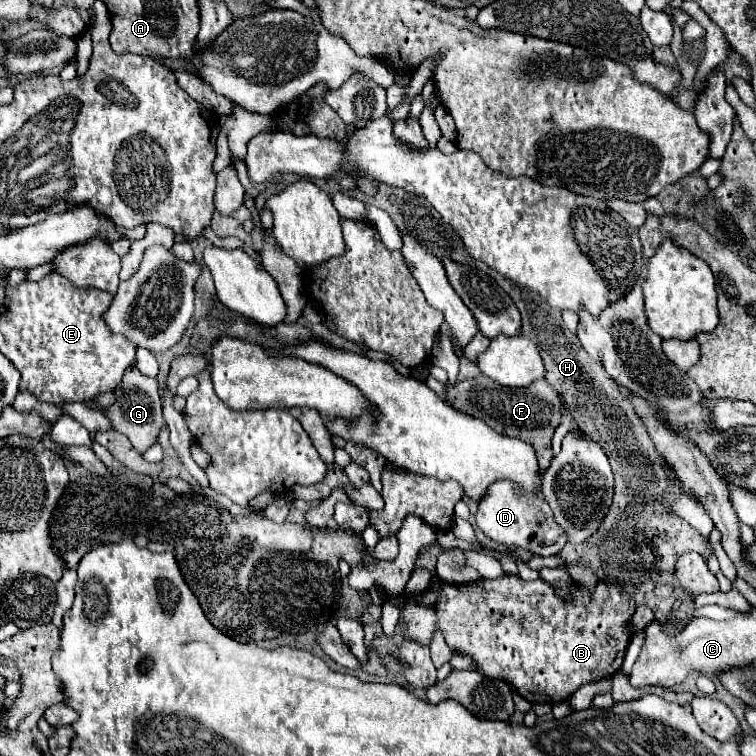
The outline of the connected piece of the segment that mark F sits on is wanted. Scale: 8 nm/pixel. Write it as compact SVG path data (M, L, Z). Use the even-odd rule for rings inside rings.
M479 375L475 379L467 379L467 381L453 385L447 391L445 401L463 413L479 417L487 425L493 425L493 429L501 435L517 437L517 439L533 445L537 451L541 471L545 471L549 467L549 461L553 459L551 439L553 439L557 425L561 423L563 401L561 401L559 393L545 379L539 379L529 387L511 389L511 387L501 387L499 383L491 381L485 375Z

